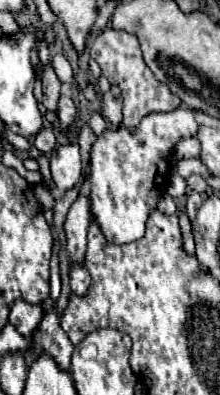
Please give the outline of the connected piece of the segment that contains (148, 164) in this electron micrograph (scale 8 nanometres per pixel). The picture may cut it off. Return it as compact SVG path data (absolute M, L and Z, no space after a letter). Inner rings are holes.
M181 107L177 111L169 113L149 113L141 119L137 129L107 129L97 137L91 149L91 169L89 169L89 201L91 201L91 217L97 221L99 229L105 235L105 241L123 245L131 243L143 237L145 233L145 221L151 211L157 209L157 203L161 195L165 193L167 181L169 181L169 157L175 147L175 143L181 137L193 137L197 133L197 121L193 117L193 111L183 111Z

